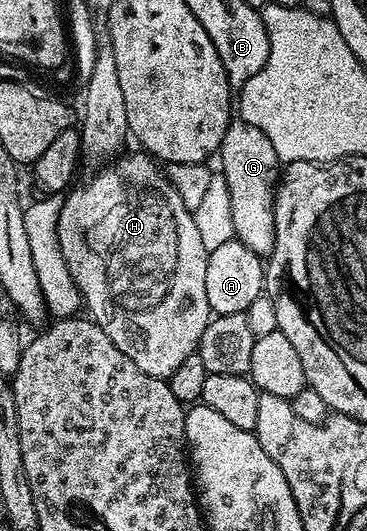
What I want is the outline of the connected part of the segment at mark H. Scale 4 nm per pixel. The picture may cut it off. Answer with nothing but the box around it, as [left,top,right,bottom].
[59,154,212,380]

